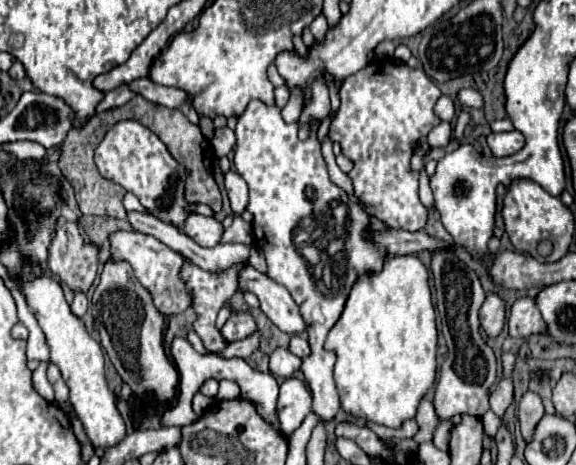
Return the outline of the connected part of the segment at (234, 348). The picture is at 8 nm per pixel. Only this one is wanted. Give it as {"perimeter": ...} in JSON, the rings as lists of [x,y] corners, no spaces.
{"perimeter":[[[256,330],[256,332],[252,332],[252,334],[250,334],[248,338],[244,338],[244,340],[230,342],[228,348],[226,348],[224,352],[220,352],[220,356],[226,356],[226,358],[232,358],[232,356],[236,356],[236,358],[248,358],[248,356],[258,348],[260,338],[262,338],[262,332]]]}

